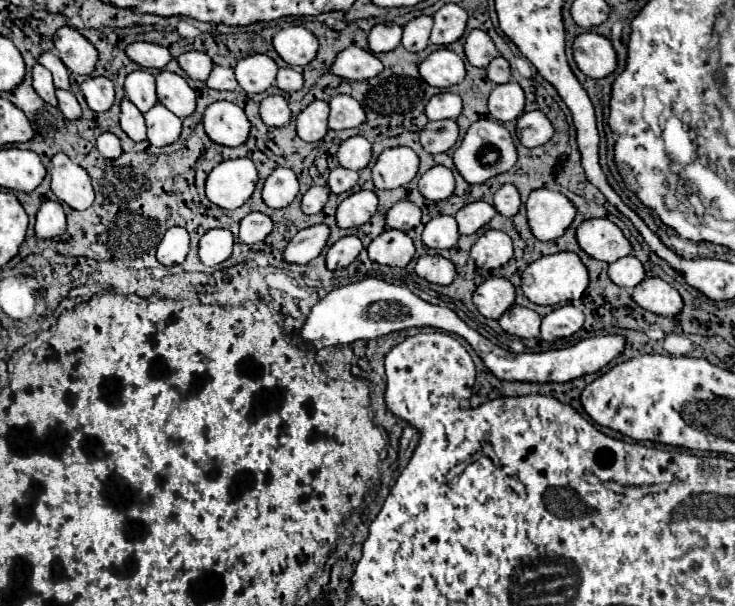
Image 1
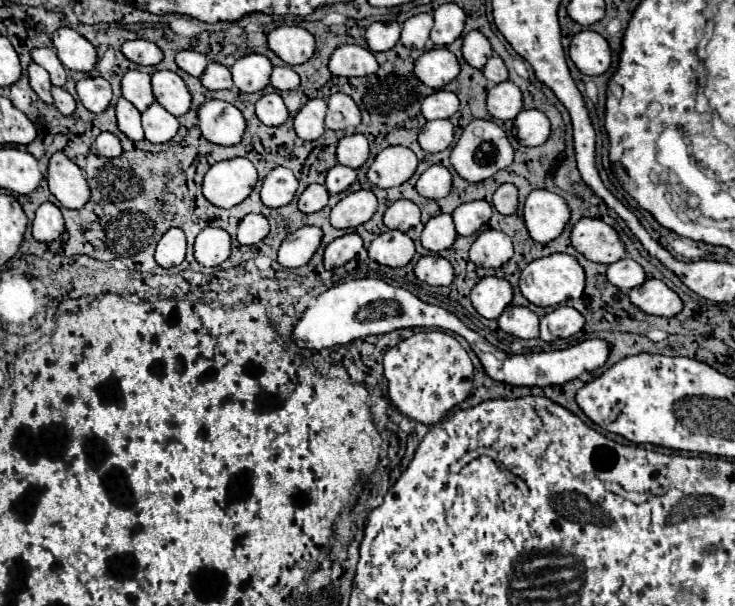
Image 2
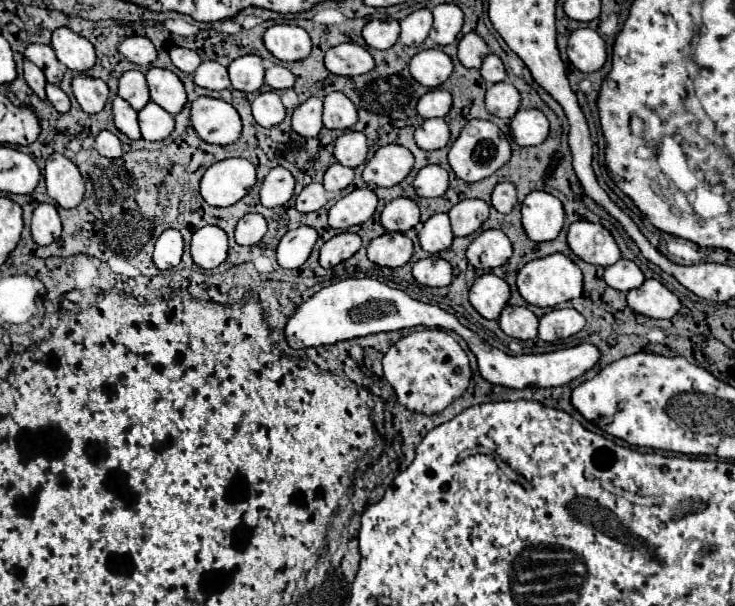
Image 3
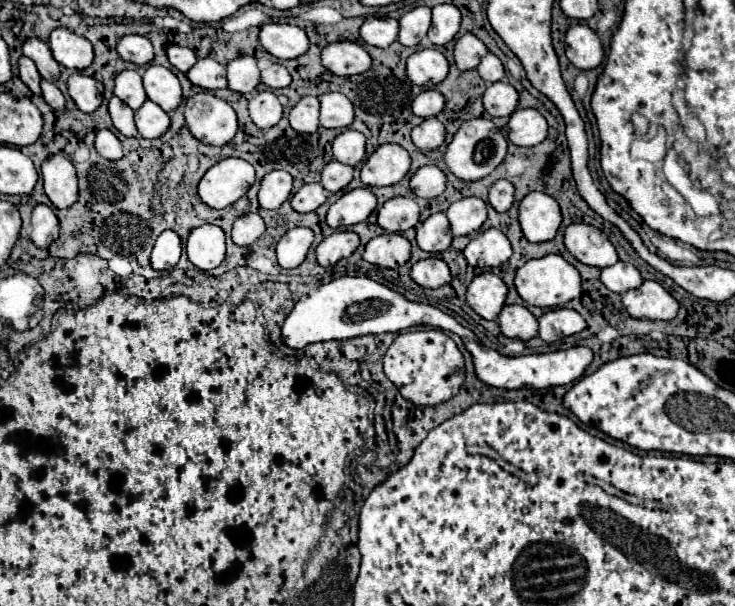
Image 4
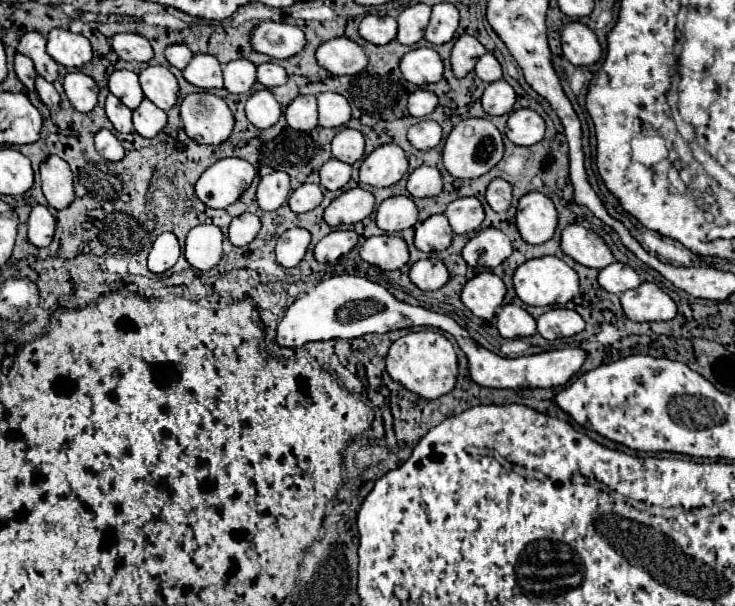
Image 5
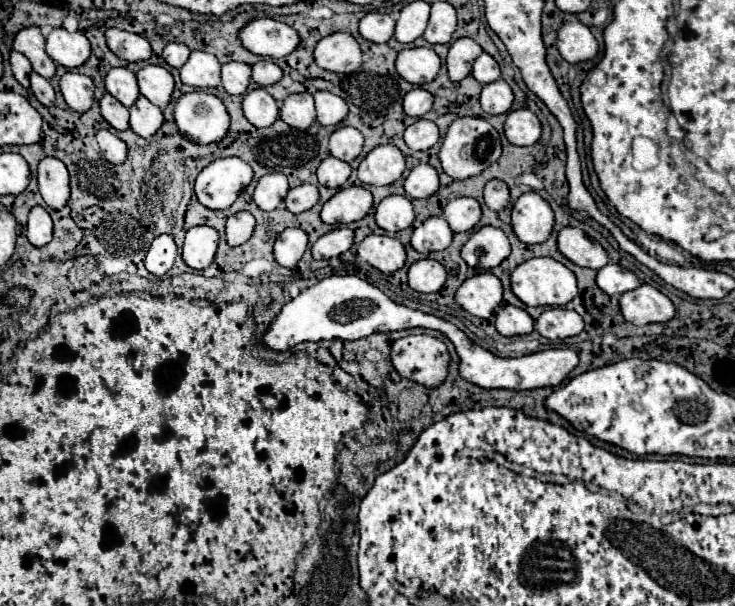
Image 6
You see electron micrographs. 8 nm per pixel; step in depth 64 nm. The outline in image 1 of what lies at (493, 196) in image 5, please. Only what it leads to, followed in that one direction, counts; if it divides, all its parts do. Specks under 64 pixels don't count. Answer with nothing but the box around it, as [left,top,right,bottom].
[494,184,520,216]

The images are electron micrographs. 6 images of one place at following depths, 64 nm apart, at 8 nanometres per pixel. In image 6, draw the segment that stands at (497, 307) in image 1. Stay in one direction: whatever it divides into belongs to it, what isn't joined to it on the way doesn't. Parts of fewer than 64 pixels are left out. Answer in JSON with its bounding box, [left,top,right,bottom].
[456,272,502,318]

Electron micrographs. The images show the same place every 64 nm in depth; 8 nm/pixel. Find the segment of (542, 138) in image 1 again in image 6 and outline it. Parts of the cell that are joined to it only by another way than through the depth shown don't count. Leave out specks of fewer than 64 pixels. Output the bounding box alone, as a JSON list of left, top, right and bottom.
[504,108,542,146]

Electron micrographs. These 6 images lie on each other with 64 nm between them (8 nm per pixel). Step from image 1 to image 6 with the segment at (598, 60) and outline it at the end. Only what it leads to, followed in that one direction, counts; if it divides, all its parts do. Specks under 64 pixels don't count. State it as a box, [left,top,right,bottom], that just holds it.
[556,22,598,64]

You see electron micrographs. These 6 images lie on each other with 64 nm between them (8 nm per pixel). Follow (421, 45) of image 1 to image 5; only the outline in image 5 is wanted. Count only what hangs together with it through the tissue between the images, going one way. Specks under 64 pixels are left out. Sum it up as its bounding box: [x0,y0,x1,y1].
[396,4,430,46]

